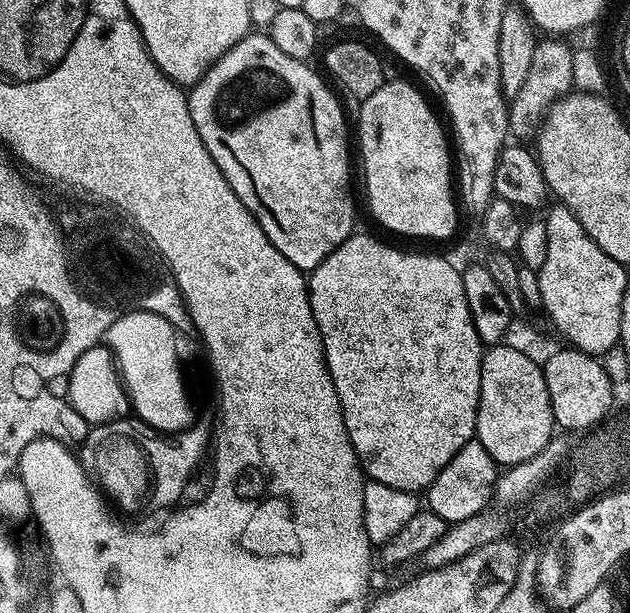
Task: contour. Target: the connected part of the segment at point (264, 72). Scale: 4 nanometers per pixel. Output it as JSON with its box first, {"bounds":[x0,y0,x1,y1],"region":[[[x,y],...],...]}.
{"bounds":[188,32,356,272],"region":[[[249,32],[233,42],[232,47],[225,50],[224,55],[201,74],[188,94],[188,107],[194,128],[198,128],[198,136],[202,136],[202,144],[206,144],[206,152],[210,152],[222,176],[226,176],[230,188],[234,188],[234,196],[238,196],[238,200],[242,200],[242,204],[246,204],[248,211],[256,217],[270,244],[274,244],[274,248],[278,248],[278,252],[282,252],[290,264],[305,272],[311,272],[318,264],[322,264],[322,260],[326,260],[326,256],[330,256],[338,244],[352,237],[352,225],[356,222],[356,206],[352,203],[352,190],[348,187],[348,126],[344,123],[344,110],[339,100],[332,95],[331,88],[310,67],[308,62],[299,62],[294,60],[294,56],[286,56],[286,52],[281,52],[278,44],[274,44],[267,33]]]}

